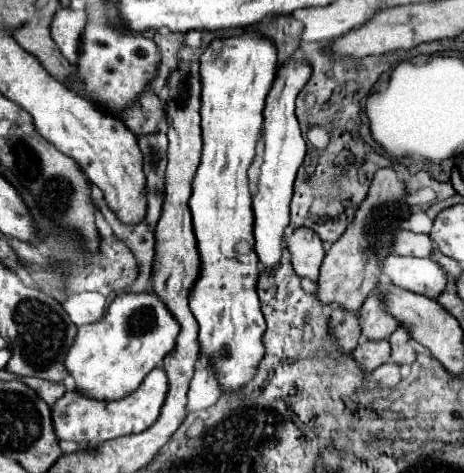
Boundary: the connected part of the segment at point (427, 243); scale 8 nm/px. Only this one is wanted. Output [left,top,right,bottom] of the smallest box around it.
[392,230,432,256]

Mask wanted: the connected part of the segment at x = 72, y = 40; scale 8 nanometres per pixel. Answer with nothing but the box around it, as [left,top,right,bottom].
[50,8,86,62]

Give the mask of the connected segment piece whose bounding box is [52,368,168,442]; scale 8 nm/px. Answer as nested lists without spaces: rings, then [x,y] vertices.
[[[154,368],[144,382],[134,390],[130,396],[124,396],[120,400],[96,400],[80,394],[78,390],[66,392],[58,402],[56,408],[52,410],[52,420],[56,424],[56,434],[60,440],[112,440],[128,434],[138,434],[144,432],[148,426],[152,426],[158,416],[160,408],[166,400],[168,394],[168,378],[162,368]]]

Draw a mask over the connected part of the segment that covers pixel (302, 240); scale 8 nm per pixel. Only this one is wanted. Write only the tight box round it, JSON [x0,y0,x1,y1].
[288,228,324,282]

